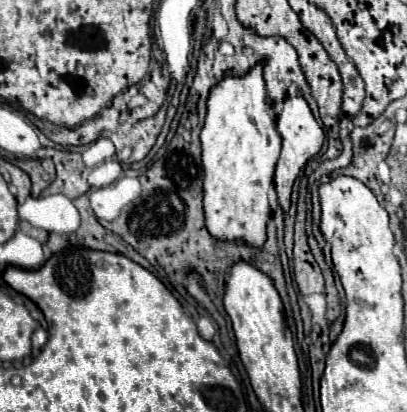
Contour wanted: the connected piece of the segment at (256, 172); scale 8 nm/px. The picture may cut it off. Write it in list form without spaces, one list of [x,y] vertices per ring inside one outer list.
[[[257,63],[247,73],[223,77],[207,97],[207,115],[201,129],[203,147],[203,207],[205,225],[215,239],[243,239],[251,245],[265,243],[265,227],[271,217],[269,187],[279,159],[281,139],[271,115],[263,65]]]

